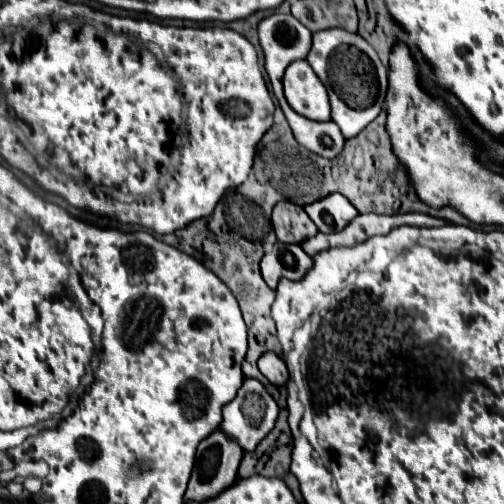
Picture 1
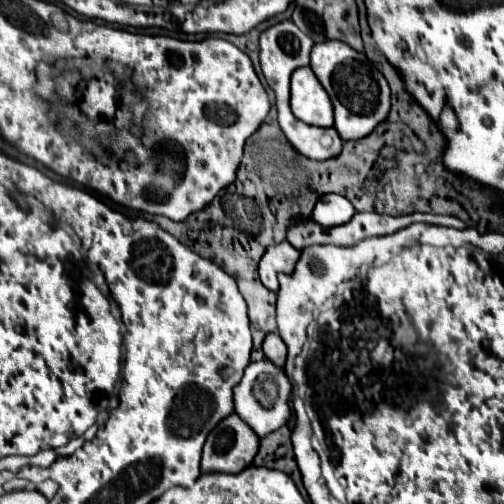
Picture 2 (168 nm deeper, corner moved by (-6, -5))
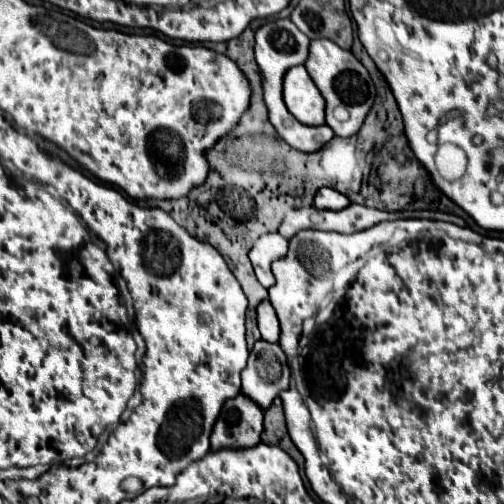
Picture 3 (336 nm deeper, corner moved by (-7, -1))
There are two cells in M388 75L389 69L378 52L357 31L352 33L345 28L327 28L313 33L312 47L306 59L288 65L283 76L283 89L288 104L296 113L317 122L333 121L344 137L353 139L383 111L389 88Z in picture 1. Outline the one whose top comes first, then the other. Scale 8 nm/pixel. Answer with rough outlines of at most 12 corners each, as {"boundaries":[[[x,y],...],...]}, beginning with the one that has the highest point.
{"boundaries":[[[357,31],[313,33],[306,57],[347,139],[383,111],[389,69]],[[307,60],[288,65],[283,89],[296,113],[331,121],[327,90]]]}

